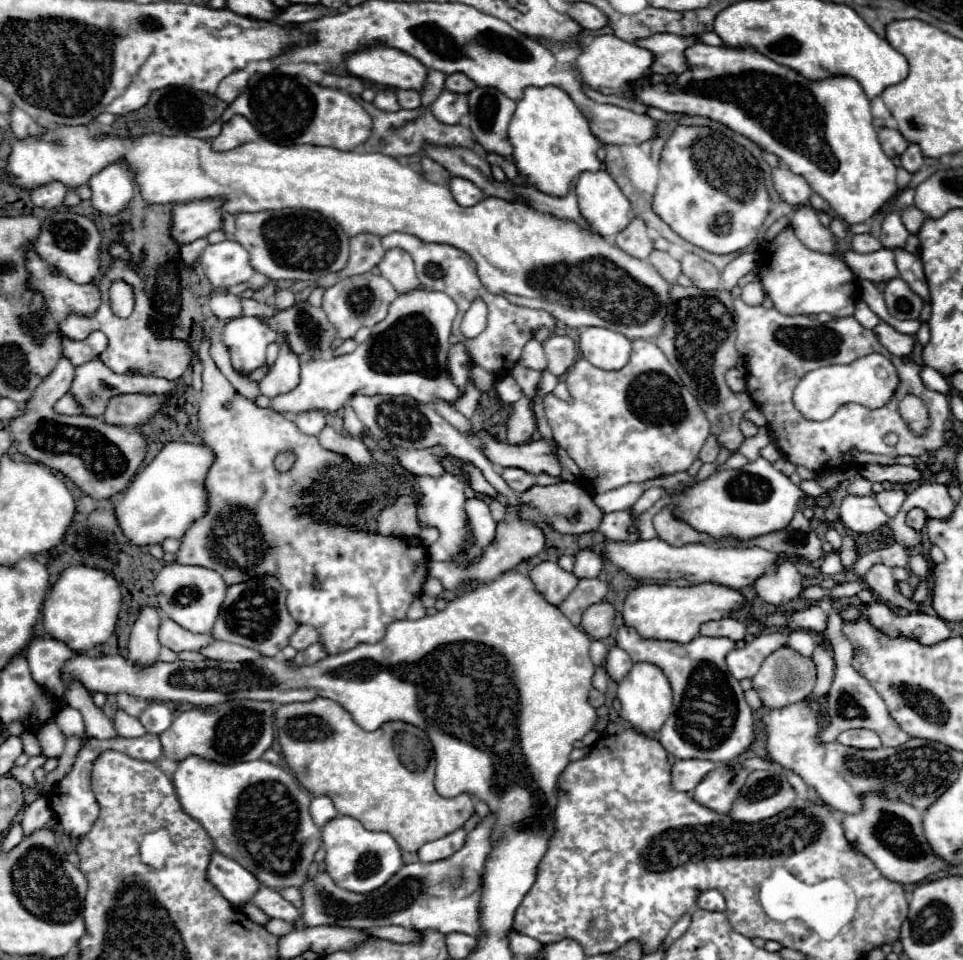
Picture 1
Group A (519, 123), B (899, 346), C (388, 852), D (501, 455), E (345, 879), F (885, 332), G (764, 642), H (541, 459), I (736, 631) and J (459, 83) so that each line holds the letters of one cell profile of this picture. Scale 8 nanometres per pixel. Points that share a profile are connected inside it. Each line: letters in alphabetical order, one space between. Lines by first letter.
A
B F
C E
D H
G
I
J

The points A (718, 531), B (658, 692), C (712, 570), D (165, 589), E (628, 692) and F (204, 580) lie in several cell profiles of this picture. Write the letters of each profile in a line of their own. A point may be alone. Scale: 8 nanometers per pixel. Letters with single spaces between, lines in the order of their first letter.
A
B E
C
D F

